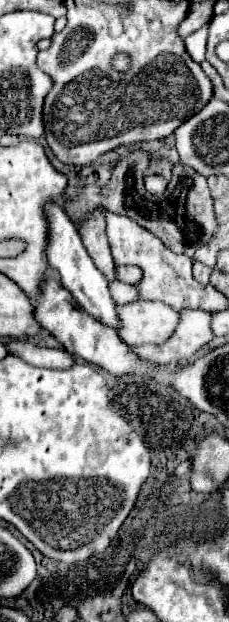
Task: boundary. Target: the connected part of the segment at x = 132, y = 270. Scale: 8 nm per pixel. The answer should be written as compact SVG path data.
M116 265L114 272L116 272L118 280L128 282L128 284L136 284L142 278L142 270L134 265Z

